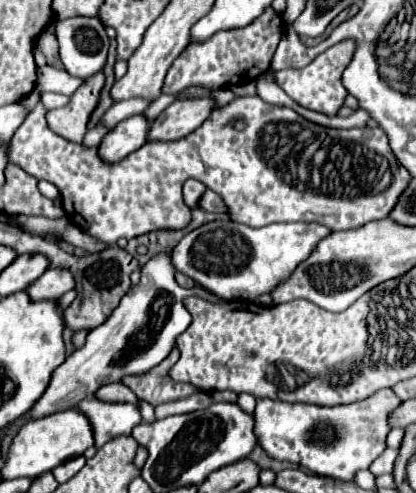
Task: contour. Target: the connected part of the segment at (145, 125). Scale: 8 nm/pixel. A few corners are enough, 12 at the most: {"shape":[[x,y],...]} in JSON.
{"shape":[[144,115],[120,121],[100,143],[100,157],[116,163],[146,143]]}

